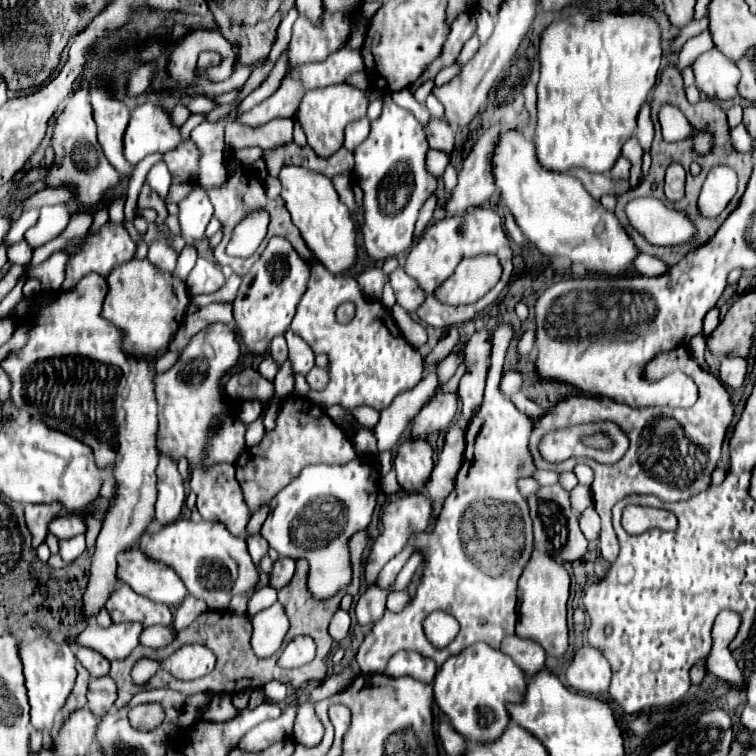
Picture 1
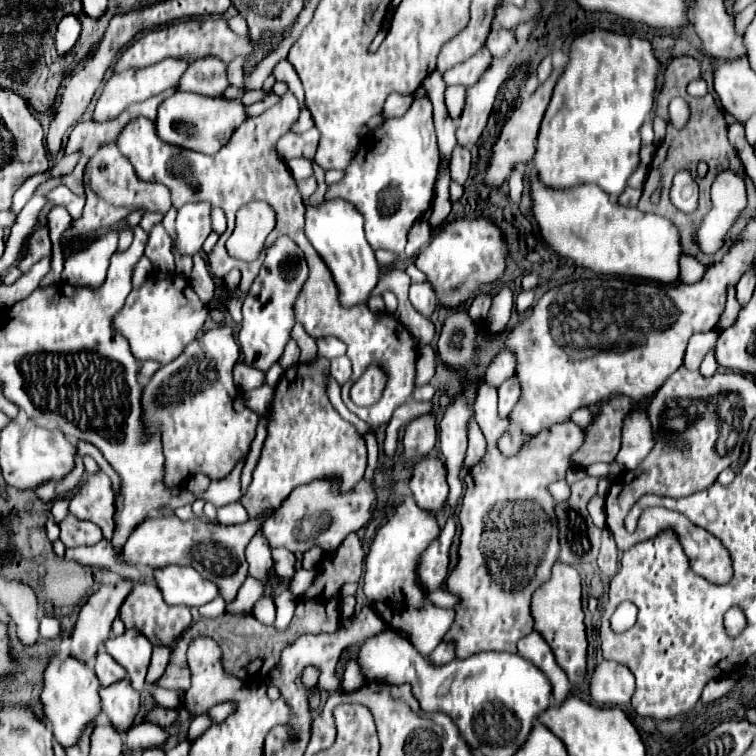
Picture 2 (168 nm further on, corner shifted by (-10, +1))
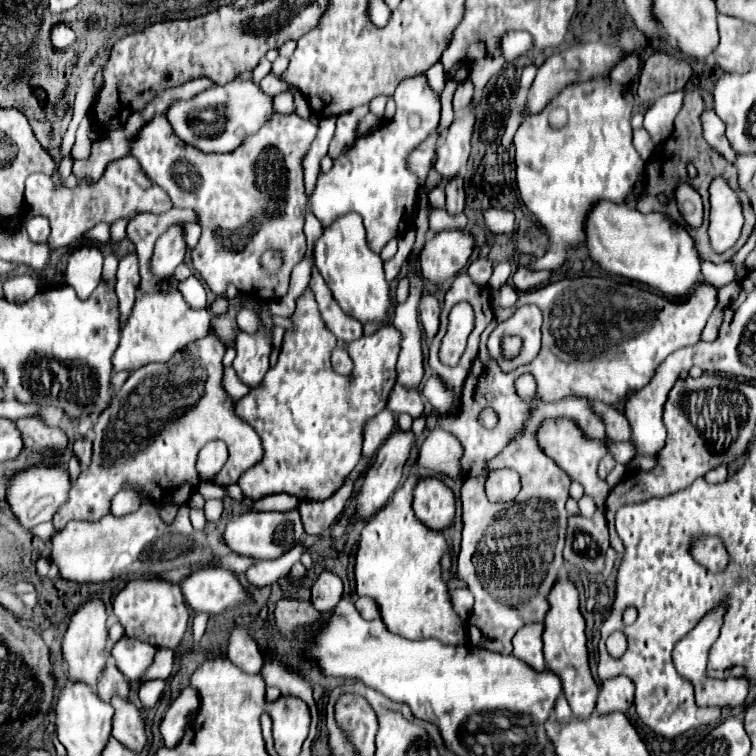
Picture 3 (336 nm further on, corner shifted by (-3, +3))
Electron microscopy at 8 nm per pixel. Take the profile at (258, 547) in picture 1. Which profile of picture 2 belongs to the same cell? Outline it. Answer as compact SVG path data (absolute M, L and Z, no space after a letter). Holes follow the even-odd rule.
M277 548L273 550L273 564L275 564L275 570L279 576L283 578L293 578L295 576L295 554L289 552L289 550L283 550L283 548Z

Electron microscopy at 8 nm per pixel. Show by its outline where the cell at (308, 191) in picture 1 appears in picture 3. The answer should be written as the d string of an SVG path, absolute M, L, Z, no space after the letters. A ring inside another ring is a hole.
M344 214L330 226L324 226L322 236L314 244L314 264L332 290L336 302L348 316L360 322L386 318L386 308L392 302L390 286L384 280L380 256L366 244L366 232L360 216Z

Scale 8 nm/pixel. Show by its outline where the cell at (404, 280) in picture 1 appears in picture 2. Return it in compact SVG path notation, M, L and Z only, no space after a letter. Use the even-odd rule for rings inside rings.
M413 284L409 290L409 300L425 318L431 318L437 308L437 298L429 284Z

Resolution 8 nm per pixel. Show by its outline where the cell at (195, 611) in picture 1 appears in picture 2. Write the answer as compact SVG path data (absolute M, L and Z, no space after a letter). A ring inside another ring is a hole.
M215 598L213 602L199 608L199 614L205 616L205 618L215 618L215 616L219 616L223 612L225 612L225 600L223 598Z

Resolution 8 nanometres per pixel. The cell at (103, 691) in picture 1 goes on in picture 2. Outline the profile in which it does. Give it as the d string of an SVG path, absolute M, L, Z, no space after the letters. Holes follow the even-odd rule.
M127 678L113 686L101 688L101 708L103 708L103 714L109 718L109 722L119 732L125 734L133 726L135 716L139 714L139 708L141 708L139 692L133 690Z

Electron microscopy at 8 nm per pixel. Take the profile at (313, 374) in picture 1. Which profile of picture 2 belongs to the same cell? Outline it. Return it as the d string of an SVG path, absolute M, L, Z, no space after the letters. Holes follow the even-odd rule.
M347 356L341 358L333 358L331 360L331 376L339 382L345 384L351 378L351 360Z

